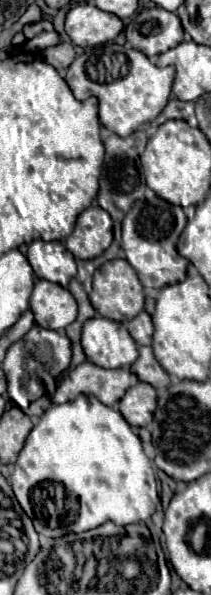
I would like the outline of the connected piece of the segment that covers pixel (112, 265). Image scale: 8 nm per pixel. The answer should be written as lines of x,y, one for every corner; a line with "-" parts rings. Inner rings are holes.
121,258
105,262
99,270
93,276
93,292
89,294
93,308
109,320
129,322
143,310
145,300
135,270

